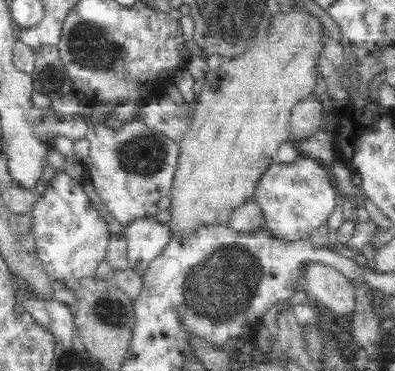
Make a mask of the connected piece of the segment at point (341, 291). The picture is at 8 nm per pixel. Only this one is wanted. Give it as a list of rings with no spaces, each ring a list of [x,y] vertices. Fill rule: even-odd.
[[[323,262],[302,266],[305,292],[313,302],[325,305],[337,320],[348,319],[355,305],[355,288],[346,276]]]

